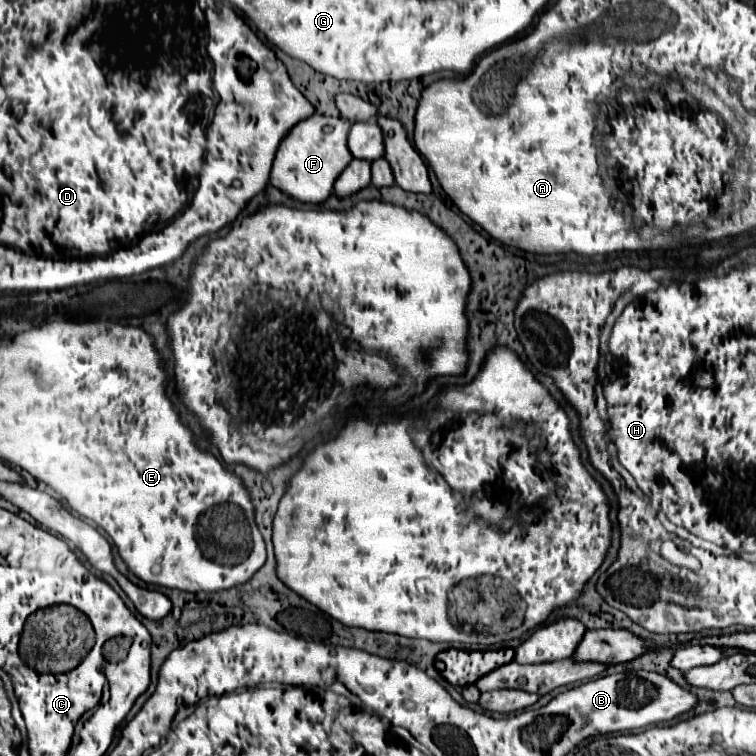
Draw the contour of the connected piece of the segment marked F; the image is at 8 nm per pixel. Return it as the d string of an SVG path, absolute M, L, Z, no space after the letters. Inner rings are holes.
M314 114L306 120L300 120L296 126L292 126L290 134L284 136L278 146L270 182L300 202L324 202L330 196L338 174L352 162L352 152L346 144L350 126L352 124L348 120L322 114Z

